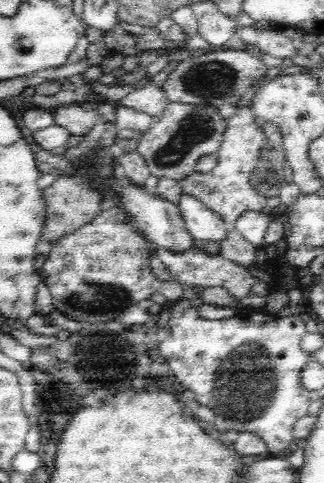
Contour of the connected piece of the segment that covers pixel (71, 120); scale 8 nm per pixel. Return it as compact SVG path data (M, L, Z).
M79 103L52 110L54 125L63 127L72 136L86 135L97 123L97 110L85 111Z

